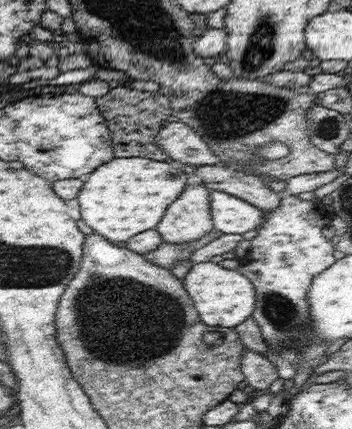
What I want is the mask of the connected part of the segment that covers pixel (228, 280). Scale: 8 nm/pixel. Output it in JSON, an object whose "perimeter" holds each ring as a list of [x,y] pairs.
{"perimeter":[[[210,260],[194,263],[182,283],[199,318],[209,327],[235,328],[241,320],[249,318],[255,308],[253,284],[240,270],[227,269]]]}

